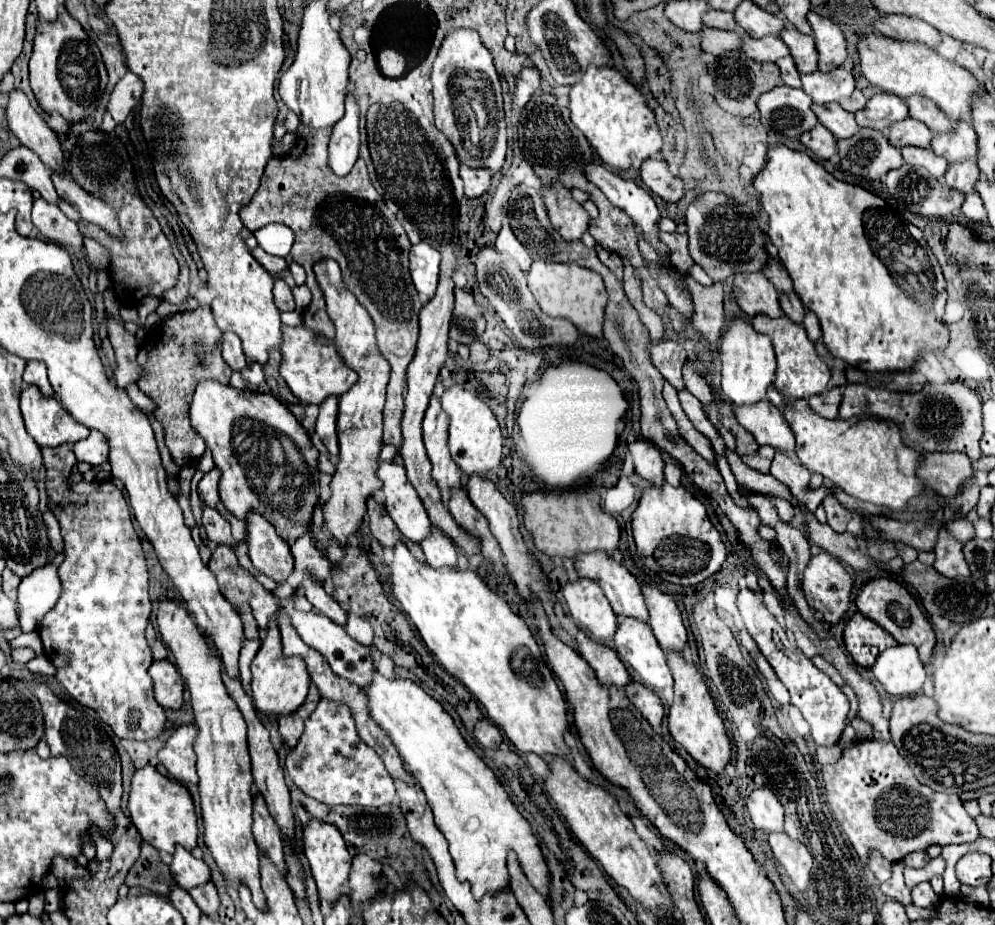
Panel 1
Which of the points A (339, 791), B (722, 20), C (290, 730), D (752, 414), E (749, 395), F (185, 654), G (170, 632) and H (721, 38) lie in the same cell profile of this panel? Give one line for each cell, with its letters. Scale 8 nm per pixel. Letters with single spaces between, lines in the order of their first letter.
A
B
C
D
E
F G
H

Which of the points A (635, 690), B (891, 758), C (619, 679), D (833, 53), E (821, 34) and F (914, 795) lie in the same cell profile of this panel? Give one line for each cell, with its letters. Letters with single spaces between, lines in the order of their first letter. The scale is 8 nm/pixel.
A
B F
C
D E

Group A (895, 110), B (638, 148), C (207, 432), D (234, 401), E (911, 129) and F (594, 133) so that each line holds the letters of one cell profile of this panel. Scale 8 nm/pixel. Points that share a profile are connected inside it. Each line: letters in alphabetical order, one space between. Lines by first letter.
A
B F
C D
E

